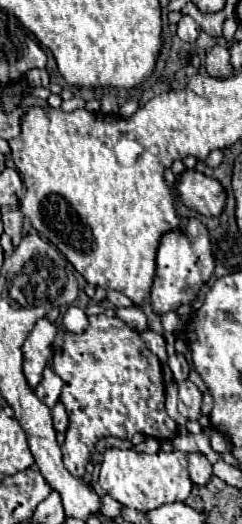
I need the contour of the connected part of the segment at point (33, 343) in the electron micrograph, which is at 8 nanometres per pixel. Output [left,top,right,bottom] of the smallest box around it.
[22,318,56,390]

